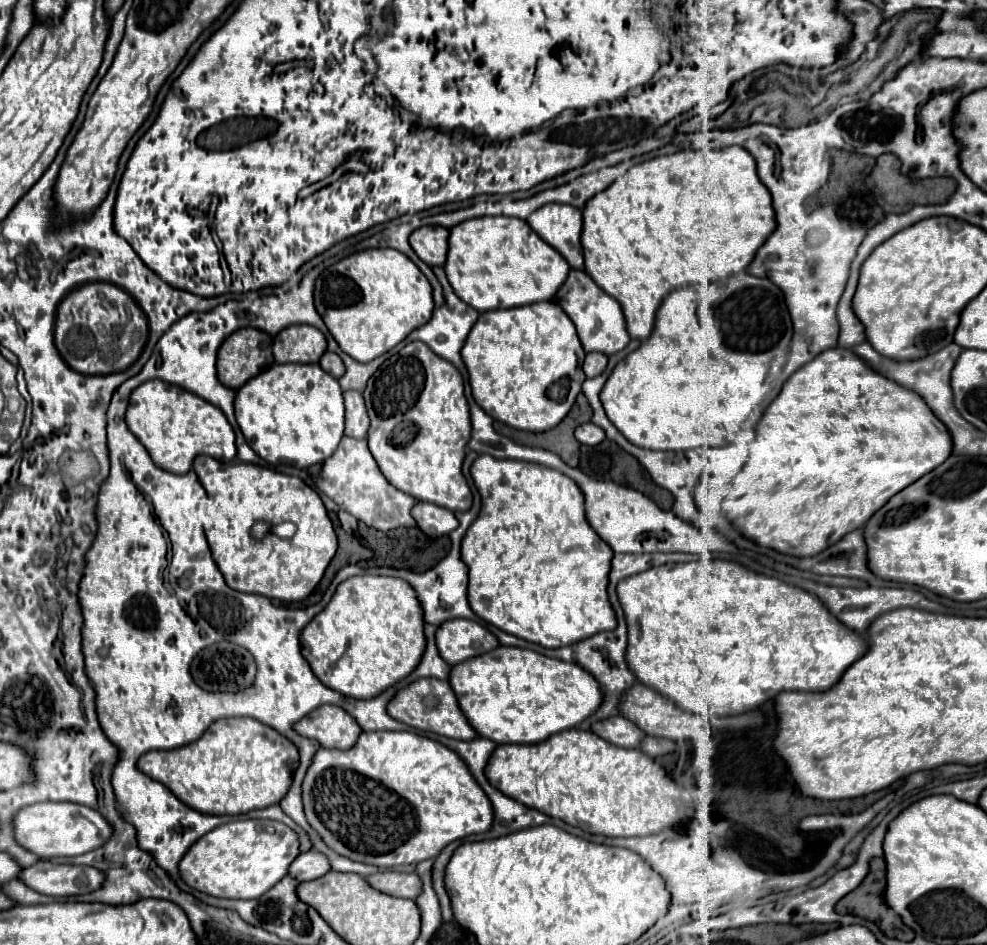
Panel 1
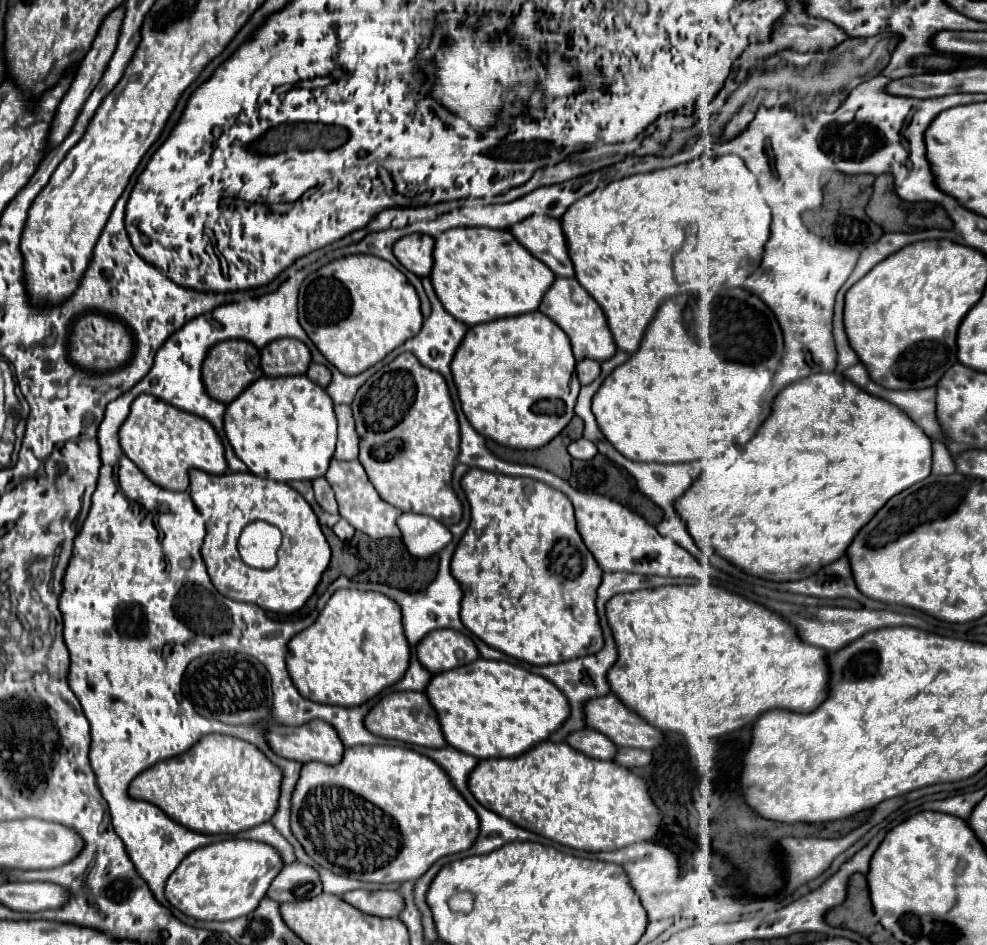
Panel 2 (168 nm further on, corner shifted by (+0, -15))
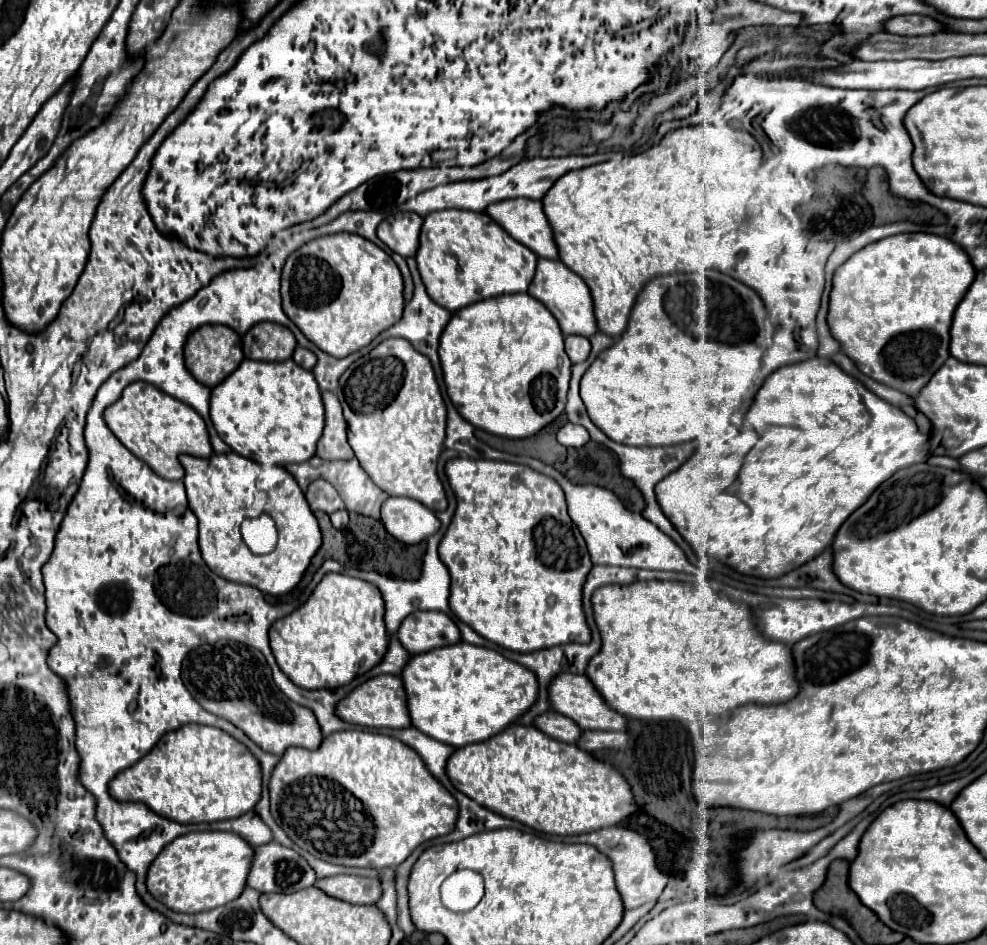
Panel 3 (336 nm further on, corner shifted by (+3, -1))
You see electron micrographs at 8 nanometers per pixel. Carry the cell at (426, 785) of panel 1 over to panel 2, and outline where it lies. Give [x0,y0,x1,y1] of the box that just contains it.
[291,746,479,884]

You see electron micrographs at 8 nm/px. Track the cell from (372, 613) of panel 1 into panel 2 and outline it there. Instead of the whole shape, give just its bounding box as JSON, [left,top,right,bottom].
[287,590,411,708]

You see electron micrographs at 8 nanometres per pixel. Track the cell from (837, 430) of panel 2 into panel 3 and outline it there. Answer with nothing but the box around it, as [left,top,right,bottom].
[654,358,930,580]

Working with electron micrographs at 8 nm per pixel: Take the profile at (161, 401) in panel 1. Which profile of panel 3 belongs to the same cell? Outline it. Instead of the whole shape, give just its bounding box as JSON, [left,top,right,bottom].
[104,382,212,480]

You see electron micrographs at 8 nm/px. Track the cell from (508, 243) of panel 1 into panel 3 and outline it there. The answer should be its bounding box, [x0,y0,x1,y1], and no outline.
[416,210,538,312]

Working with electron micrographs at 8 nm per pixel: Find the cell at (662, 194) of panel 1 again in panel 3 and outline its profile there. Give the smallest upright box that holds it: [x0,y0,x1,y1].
[542,124,752,338]

